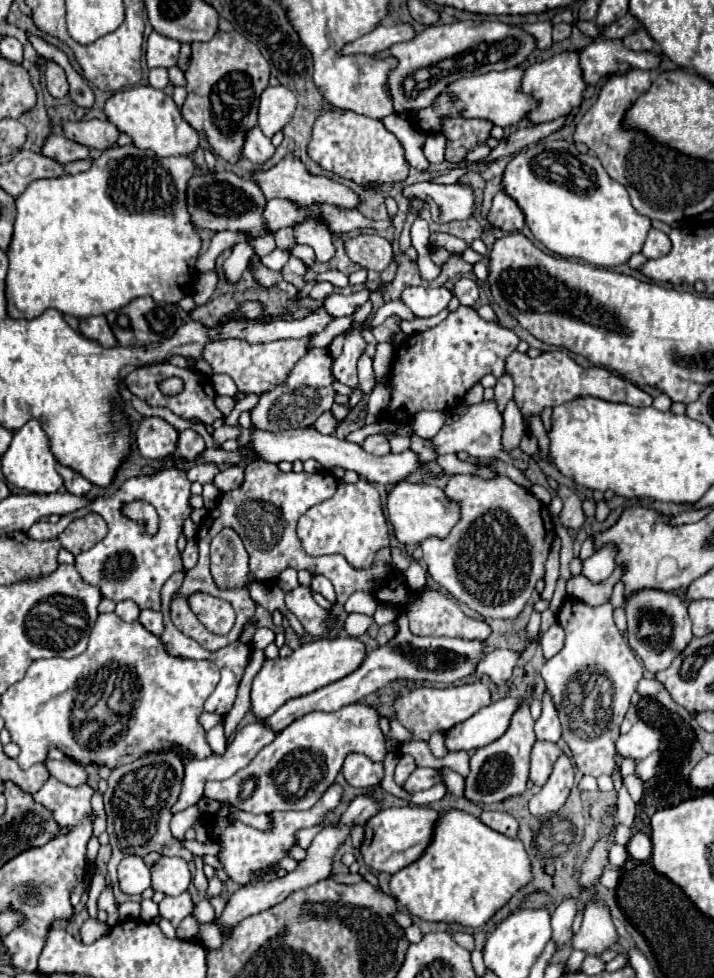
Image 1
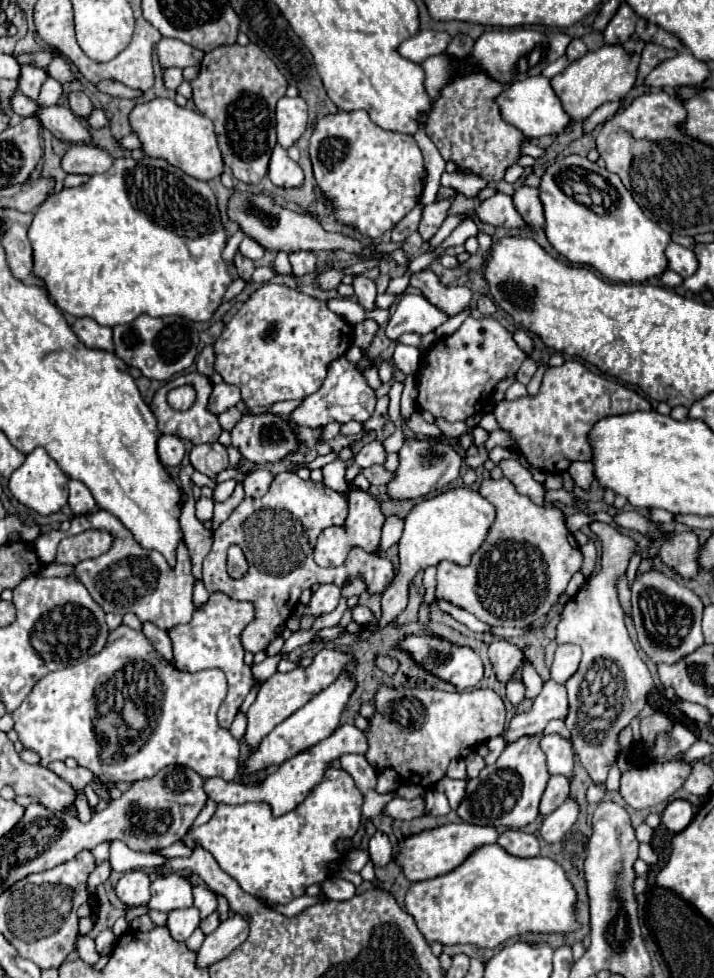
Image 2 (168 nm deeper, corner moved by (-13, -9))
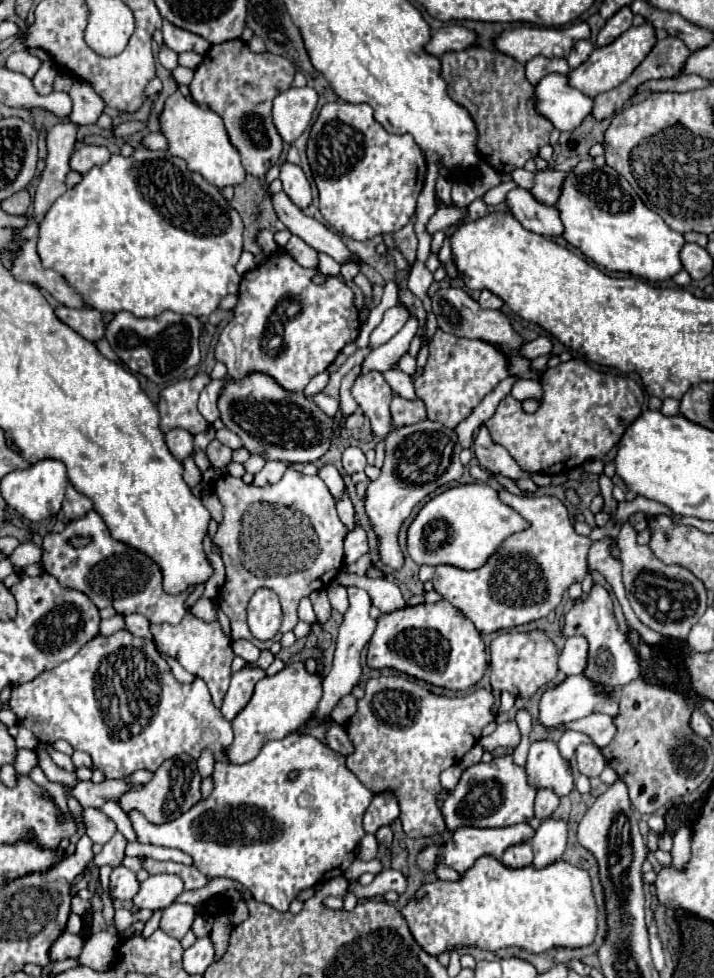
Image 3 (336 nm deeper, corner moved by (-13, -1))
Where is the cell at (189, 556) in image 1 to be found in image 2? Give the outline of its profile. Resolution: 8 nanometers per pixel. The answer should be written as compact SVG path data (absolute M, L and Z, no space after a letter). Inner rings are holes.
M197 579L197 581L195 581L195 587L193 587L193 601L195 601L195 605L201 607L201 605L207 601L207 597L209 597L209 593L207 593L203 581Z

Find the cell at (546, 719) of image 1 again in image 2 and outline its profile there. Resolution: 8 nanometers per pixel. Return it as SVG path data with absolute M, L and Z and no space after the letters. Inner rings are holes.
M545 735L541 739L541 749L547 755L547 767L551 775L573 777L573 745L561 735Z

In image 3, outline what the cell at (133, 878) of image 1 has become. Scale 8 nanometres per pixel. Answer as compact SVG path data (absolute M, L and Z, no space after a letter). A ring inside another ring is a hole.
M115 867L109 877L109 889L111 889L111 897L117 901L133 899L135 893L139 891L139 881L133 871L125 867Z

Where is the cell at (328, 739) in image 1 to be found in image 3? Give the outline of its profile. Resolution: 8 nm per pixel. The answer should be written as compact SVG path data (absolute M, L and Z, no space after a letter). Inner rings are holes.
M203 749L201 757L197 759L197 767L199 767L201 777L209 777L213 773L213 757L211 757L209 749Z

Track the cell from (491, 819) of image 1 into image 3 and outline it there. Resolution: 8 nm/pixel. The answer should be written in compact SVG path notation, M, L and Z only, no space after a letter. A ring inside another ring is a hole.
M525 841L525 843L519 843L519 845L509 847L509 849L503 853L501 861L503 861L503 865L507 865L509 869L519 869L519 867L531 865L531 861L533 861L531 843Z

